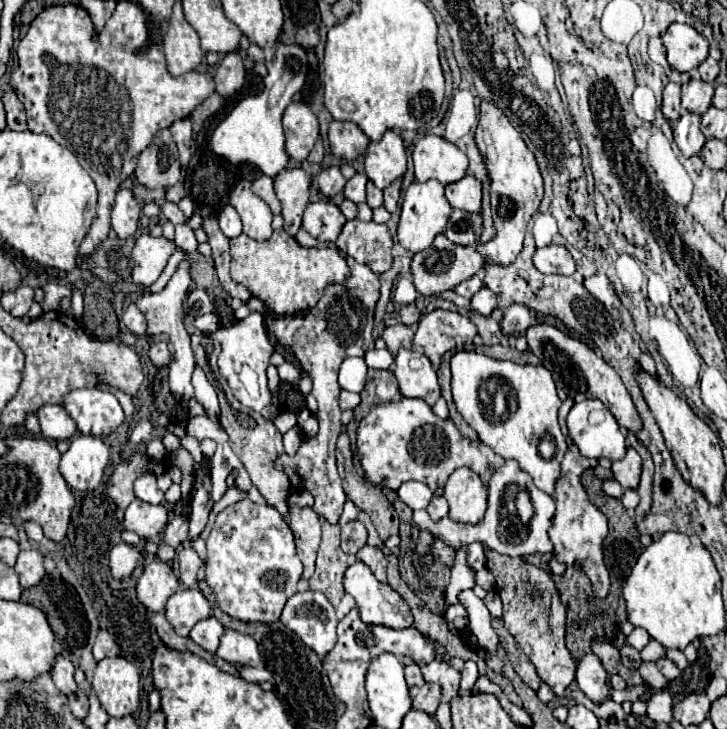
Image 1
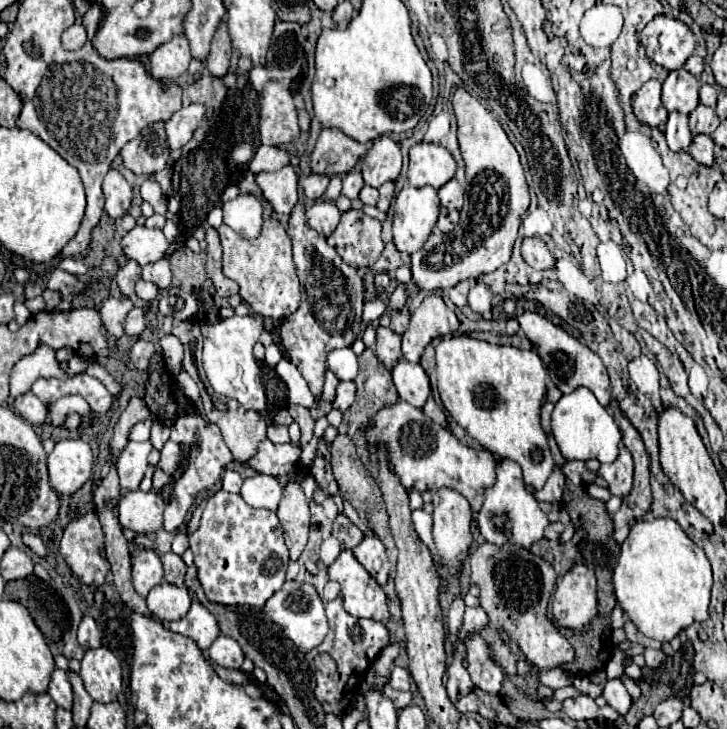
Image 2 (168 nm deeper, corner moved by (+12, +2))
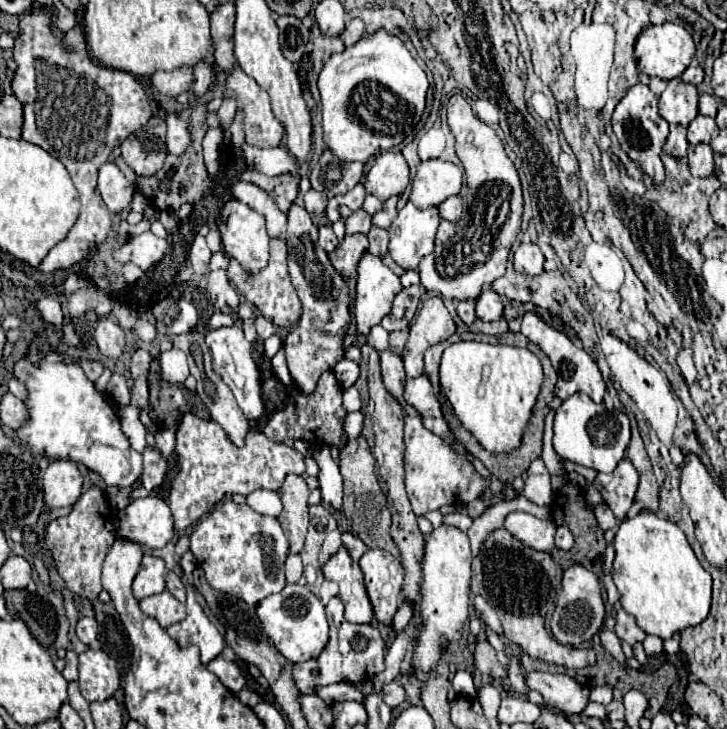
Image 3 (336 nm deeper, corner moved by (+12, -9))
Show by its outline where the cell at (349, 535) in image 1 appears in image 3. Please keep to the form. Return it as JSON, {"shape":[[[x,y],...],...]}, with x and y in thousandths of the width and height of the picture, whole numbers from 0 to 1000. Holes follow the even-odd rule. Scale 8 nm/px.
{"shape":[[[473,731],[473,734],[470,734],[470,745],[473,745],[473,750],[479,753],[479,759],[481,759],[481,764],[484,764],[487,770],[492,770],[492,767],[506,756],[506,750],[503,750],[492,737],[487,737],[484,731]]]}

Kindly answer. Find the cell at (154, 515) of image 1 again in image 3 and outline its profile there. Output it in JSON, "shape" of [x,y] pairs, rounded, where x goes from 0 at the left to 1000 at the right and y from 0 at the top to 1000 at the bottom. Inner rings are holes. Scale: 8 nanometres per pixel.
{"shape":[[[209,679],[179,690],[162,704],[162,728],[187,745],[223,753],[239,737],[239,715],[231,690]]]}

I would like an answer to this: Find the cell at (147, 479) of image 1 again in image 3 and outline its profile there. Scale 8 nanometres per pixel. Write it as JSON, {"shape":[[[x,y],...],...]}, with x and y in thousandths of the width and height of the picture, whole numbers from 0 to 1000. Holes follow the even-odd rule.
{"shape":[[[44,476],[33,484],[30,492],[19,498],[19,517],[30,523],[39,534],[39,547],[33,550],[39,561],[39,578],[22,591],[25,602],[44,621],[61,624],[66,630],[96,630],[121,641],[124,646],[132,646],[146,665],[182,668],[187,657],[195,652],[195,624],[187,616],[182,616],[176,602],[171,599],[165,588],[165,572],[160,567],[154,547],[132,534],[132,528],[116,514],[107,498],[91,498],[88,484],[83,484],[80,479],[72,476],[69,481],[63,481],[61,490],[52,495],[52,501],[41,495],[41,487],[44,487]]]}

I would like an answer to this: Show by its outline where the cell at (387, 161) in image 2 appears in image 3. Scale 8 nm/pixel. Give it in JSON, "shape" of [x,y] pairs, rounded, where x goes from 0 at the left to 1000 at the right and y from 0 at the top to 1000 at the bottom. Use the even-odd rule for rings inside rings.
{"shape":[[[525,207],[503,240],[503,262],[523,276],[550,267],[564,251],[564,232],[550,207]]]}

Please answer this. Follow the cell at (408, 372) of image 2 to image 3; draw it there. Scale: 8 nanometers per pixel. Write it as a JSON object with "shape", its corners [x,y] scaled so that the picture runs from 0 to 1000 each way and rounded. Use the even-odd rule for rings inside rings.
{"shape":[[[578,514],[578,517],[569,517],[569,520],[561,520],[558,523],[558,539],[556,539],[558,550],[564,556],[569,556],[578,569],[591,569],[591,572],[608,572],[608,561],[605,561],[605,553],[597,542],[597,534],[589,523],[586,514]]]}

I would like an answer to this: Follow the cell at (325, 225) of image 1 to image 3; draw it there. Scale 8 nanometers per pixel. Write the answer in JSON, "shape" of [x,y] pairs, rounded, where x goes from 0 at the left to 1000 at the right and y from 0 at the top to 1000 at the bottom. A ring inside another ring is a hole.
{"shape":[[[457,309],[440,311],[440,339],[443,339],[448,347],[457,347],[457,344],[462,342],[462,336],[465,336],[465,328],[462,328],[462,322],[459,322],[459,317],[457,317]]]}

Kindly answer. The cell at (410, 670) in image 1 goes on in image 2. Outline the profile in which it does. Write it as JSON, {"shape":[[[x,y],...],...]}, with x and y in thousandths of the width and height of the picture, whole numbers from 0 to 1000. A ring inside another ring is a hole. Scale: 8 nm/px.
{"shape":[[[539,916],[536,922],[536,941],[545,947],[561,947],[564,944],[564,922],[558,916]]]}

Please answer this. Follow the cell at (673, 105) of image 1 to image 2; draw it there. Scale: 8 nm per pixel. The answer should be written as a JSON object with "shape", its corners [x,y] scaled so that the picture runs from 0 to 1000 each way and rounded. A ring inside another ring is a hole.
{"shape":[[[891,110],[872,132],[872,156],[880,167],[891,173],[908,173],[916,167],[919,154],[908,137],[908,121],[911,115],[905,110]]]}

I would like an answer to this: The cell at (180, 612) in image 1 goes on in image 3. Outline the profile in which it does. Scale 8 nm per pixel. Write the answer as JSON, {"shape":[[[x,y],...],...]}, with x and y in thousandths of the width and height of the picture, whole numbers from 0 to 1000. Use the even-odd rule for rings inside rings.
{"shape":[[[223,811],[217,816],[206,816],[206,819],[198,819],[193,824],[193,835],[215,849],[220,855],[220,860],[231,860],[237,855],[245,855],[248,849],[253,849],[256,844],[256,833],[253,827],[248,827],[239,816],[234,816],[231,811]]]}

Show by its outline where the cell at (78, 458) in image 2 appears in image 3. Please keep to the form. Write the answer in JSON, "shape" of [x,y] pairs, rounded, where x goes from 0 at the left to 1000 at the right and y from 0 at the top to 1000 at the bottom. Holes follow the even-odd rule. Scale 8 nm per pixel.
{"shape":[[[77,630],[61,646],[61,690],[66,695],[96,695],[113,679],[113,649],[102,632]]]}

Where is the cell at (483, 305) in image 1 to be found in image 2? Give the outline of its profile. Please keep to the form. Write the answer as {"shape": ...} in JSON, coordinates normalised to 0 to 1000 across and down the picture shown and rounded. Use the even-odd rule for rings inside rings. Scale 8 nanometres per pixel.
{"shape":[[[655,387],[644,401],[644,420],[657,431],[671,428],[671,425],[677,425],[677,406],[680,403],[674,401],[674,395],[669,390]]]}

